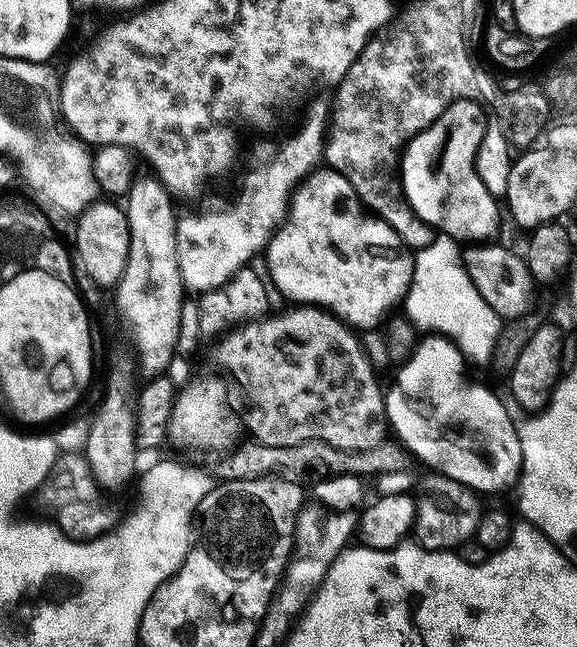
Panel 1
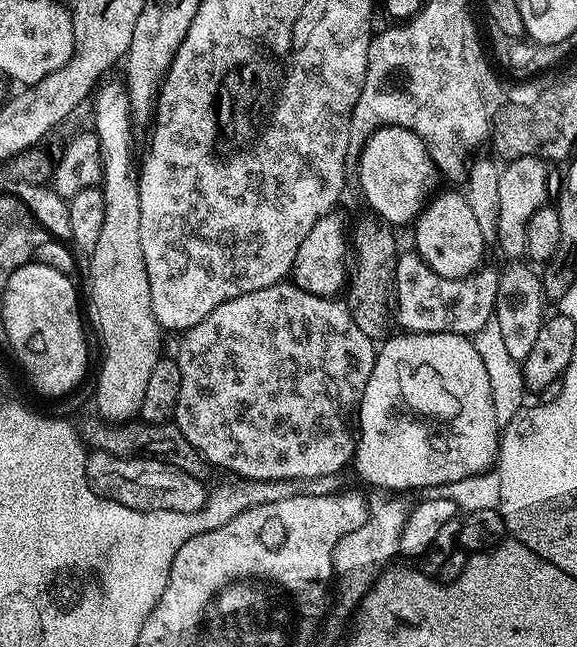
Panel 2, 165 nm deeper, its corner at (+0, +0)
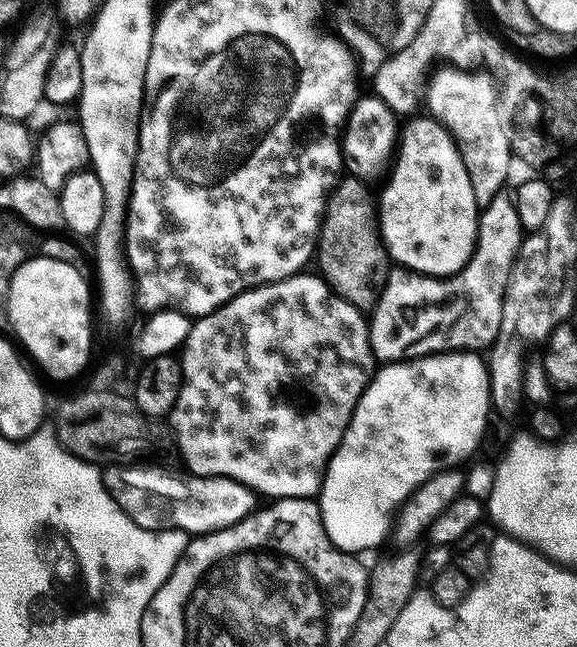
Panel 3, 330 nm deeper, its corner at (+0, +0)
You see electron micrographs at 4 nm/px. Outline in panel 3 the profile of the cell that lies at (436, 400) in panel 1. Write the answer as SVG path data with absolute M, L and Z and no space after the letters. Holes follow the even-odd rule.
M437 352L431 356L420 356L416 360L398 360L385 363L375 369L372 381L366 386L354 414L350 418L350 426L338 446L338 450L332 455L332 461L324 471L324 483L320 485L318 493L318 503L320 505L320 517L324 523L326 534L335 548L340 549L345 554L359 554L368 549L377 549L379 543L390 532L391 524L394 520L394 513L400 505L408 499L422 482L426 482L434 474L456 470L461 467L463 460L471 461L472 455L476 452L476 447L480 444L480 439L484 436L484 431L488 428L488 412L493 411L492 395L490 394L490 378L488 377L488 366L483 355L475 352Z

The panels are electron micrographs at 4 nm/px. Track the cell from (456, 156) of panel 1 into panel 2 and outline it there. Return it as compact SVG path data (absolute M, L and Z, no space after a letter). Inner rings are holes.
M378 128L364 144L358 157L360 192L368 199L375 215L389 226L411 225L424 211L434 190L438 167L432 160L428 145L418 134L405 128Z

